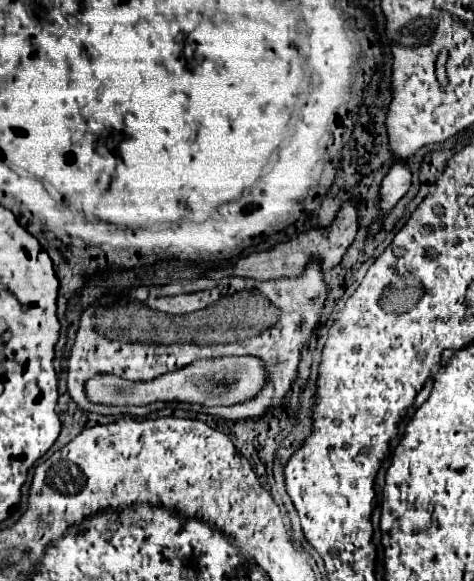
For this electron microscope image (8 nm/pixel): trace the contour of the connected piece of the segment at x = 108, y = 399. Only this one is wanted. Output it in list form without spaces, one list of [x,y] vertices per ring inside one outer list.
[[[226,355],[214,359],[198,359],[176,373],[164,373],[154,381],[126,381],[124,377],[114,377],[112,373],[98,373],[86,381],[86,397],[96,405],[150,405],[156,401],[182,401],[198,403],[202,407],[226,407],[242,401],[250,401],[262,385],[266,385],[270,369],[266,361],[250,355]]]

